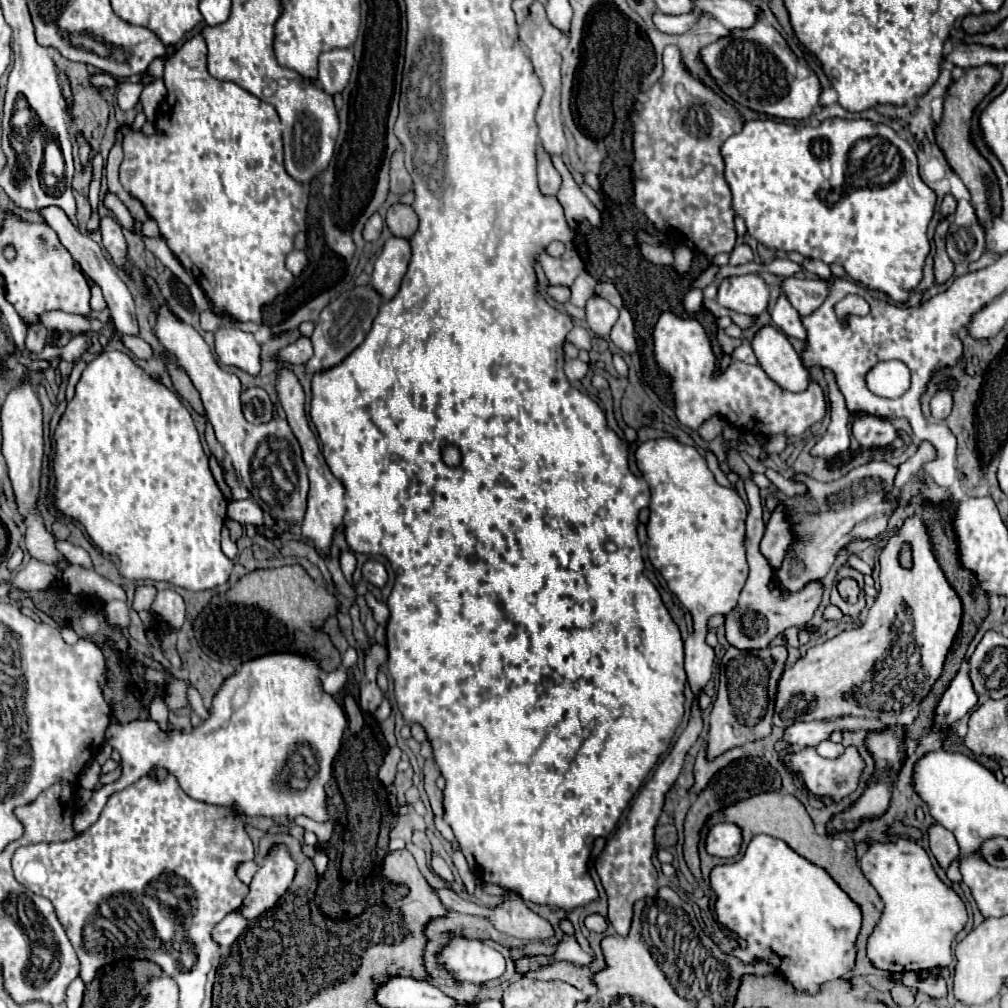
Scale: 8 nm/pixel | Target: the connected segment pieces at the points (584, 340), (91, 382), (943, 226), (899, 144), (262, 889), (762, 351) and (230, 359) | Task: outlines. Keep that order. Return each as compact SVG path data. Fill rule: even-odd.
M574 327L568 333L566 341L570 341L572 345L576 345L578 349L586 349L586 351L590 351L590 347L592 347L592 337L590 337L588 329L582 329L582 327Z
M104 351L96 359L92 359L78 385L76 385L76 395L68 403L60 423L56 425L54 431L54 441L56 441L56 451L54 451L54 505L58 515L78 521L85 528L92 543L102 549L102 553L116 555L120 559L120 573L126 579L140 581L140 579L150 579L150 581L168 581L178 587L190 589L190 591L204 591L204 589L214 589L218 585L224 585L230 577L230 571L234 563L222 553L220 549L220 529L224 525L226 517L226 499L222 491L218 489L210 469L208 469L208 457L202 449L198 431L192 423L192 417L188 409L180 403L180 399L168 391L162 383L154 381L150 375L146 375L140 367L136 367L128 355L122 351Z
M942 221L936 229L934 235L934 243L936 243L936 255L934 255L934 275L936 275L936 283L944 285L952 273L954 273L954 263L950 261L948 253L946 253L946 231L948 231L948 221Z
M772 119L746 121L740 133L736 133L730 139L724 141L720 151L722 151L722 157L724 157L724 177L726 177L726 183L728 183L730 191L732 191L734 215L744 219L744 223L748 227L748 233L758 243L766 245L772 251L786 251L786 253L796 251L796 253L800 253L804 257L810 257L810 259L822 259L824 263L838 263L838 265L844 267L844 271L848 273L850 279L864 285L866 289L882 291L890 299L894 299L896 303L908 303L910 293L918 287L918 283L922 281L922 275L924 275L924 261L926 261L928 251L930 251L926 229L928 229L928 223L930 223L930 219L934 215L936 193L928 185L924 185L924 181L920 181L916 153L910 147L908 141L898 137L898 133L894 129L890 129L886 125L880 125L880 123L876 125L876 123L868 121L868 119L860 119L860 121L826 119L826 121L818 123L816 127L812 127L812 125L790 125L790 123L782 123L782 121L772 121ZM860 141L866 141L870 145L870 151L864 157L862 155L860 157L852 155L852 149Z
M274 847L264 859L250 883L250 895L242 903L242 913L246 919L256 919L264 911L272 909L276 901L292 885L296 873L296 863L288 855L286 847Z
M762 327L752 341L760 367L788 391L806 391L812 383L808 369L784 333L776 327Z
M220 327L214 333L214 337L216 337L218 359L224 365L234 365L234 367L246 371L248 375L258 375L260 373L260 345L256 343L256 339L254 339L252 333L244 333L238 327Z

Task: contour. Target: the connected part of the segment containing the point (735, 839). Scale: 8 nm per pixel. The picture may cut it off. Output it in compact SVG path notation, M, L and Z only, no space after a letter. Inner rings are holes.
M716 823L706 835L706 851L716 857L736 857L742 847L742 829L734 823Z

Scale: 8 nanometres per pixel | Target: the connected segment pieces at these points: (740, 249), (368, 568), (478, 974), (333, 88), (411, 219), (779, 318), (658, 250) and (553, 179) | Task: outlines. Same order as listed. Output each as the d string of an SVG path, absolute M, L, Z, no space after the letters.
M746 243L736 245L734 251L730 253L730 265L744 265L748 261L752 261L752 249Z
M368 559L368 561L364 563L364 567L362 567L362 577L364 577L366 581L370 581L372 585L376 585L376 587L384 587L384 583L386 583L386 579L388 579L384 565L378 563L378 561L374 561L374 559Z
M452 939L444 947L440 959L448 965L458 981L470 983L490 983L498 979L506 967L500 951L480 941L466 939Z
M334 49L320 55L320 73L318 73L318 85L324 93L336 95L342 93L352 71L354 55L350 49Z
M392 205L386 213L386 225L394 237L412 239L418 229L418 217L410 205Z
M780 295L780 299L776 301L776 307L772 309L772 321L774 321L774 325L780 329L780 331L784 331L788 337L794 337L794 339L798 339L798 341L806 341L806 329L804 329L804 325L802 325L802 317L800 317L800 313L790 305L790 301L784 297L784 295Z
M642 243L642 255L650 261L650 263L656 263L656 265L672 265L674 257L672 257L672 251L668 247L652 247L652 245L646 245Z
M538 145L536 159L538 159L538 183L540 183L540 191L544 195L556 195L558 189L560 189L560 173L554 169L552 159L544 151L542 145Z

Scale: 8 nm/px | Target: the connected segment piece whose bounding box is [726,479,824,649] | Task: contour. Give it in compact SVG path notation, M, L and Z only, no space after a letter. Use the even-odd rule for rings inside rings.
M744 479L746 495L748 495L748 519L746 519L746 557L750 565L750 575L748 581L740 593L738 605L726 615L726 639L730 645L736 645L738 649L764 649L770 645L770 641L776 635L782 635L788 627L802 627L806 625L812 615L816 613L820 601L822 601L822 591L824 585L822 581L810 581L800 593L792 593L786 597L778 597L768 589L768 579L770 579L770 565L764 561L760 553L760 541L764 535L764 521L762 521L762 501L758 495L758 487L754 485L752 479Z

